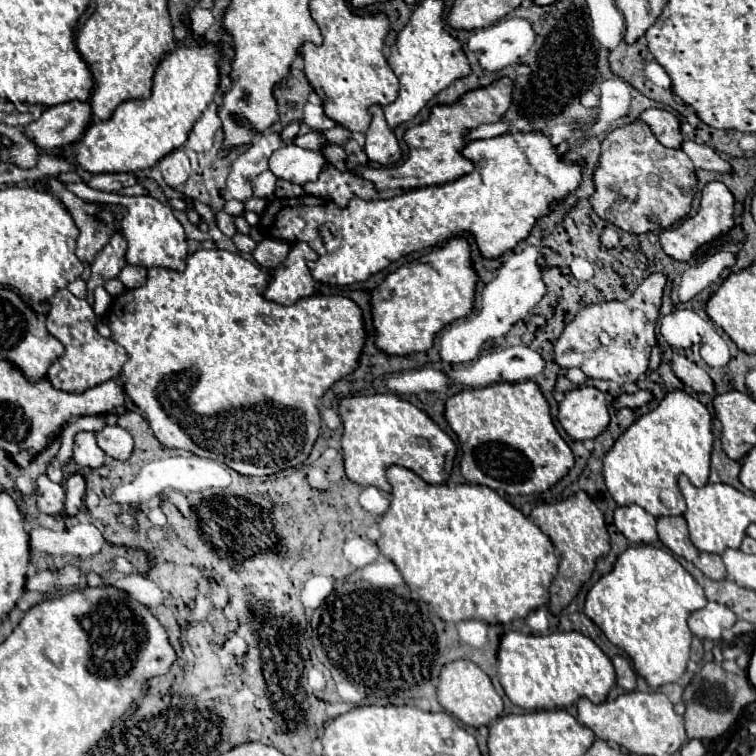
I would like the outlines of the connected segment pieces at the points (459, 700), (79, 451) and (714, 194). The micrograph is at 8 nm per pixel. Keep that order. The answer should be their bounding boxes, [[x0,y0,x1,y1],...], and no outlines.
[[438,660,502,726],[72,432,104,468],[660,182,734,262]]

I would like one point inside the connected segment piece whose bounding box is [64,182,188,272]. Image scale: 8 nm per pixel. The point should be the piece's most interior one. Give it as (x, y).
(155, 238)

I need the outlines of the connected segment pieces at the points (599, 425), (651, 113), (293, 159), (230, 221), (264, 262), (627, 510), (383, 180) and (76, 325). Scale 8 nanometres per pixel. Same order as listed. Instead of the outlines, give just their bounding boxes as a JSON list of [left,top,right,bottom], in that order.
[[558,386,610,440],[640,108,684,148],[268,144,326,186],[216,212,238,238],[252,238,292,268],[614,504,658,544],[354,78,514,190],[46,290,128,394]]

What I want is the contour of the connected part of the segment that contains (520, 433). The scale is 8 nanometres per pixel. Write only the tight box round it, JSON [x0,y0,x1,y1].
[444,380,574,494]

